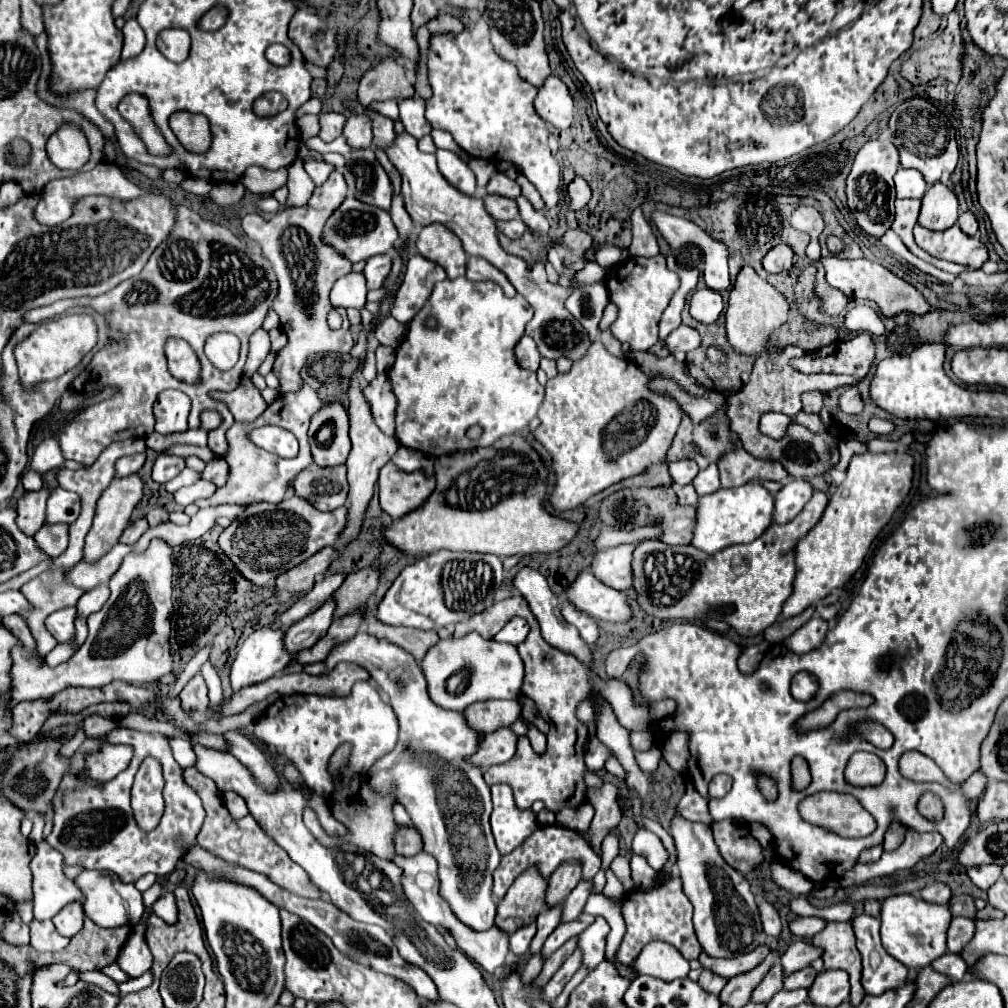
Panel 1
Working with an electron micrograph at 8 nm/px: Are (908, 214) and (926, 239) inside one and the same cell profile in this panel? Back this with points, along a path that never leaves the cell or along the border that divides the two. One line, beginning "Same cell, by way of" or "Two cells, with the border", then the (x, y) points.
Two cells, with the border (917, 223), (914, 226), (913, 235), (916, 244), (922, 250), (936, 258), (965, 266), (968, 270)

